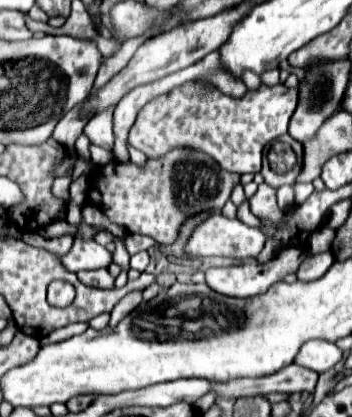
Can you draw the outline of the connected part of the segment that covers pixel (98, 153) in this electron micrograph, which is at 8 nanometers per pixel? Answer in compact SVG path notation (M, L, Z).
M91 146L91 158L95 164L105 166L105 162L111 162L111 150L101 148L101 146Z

